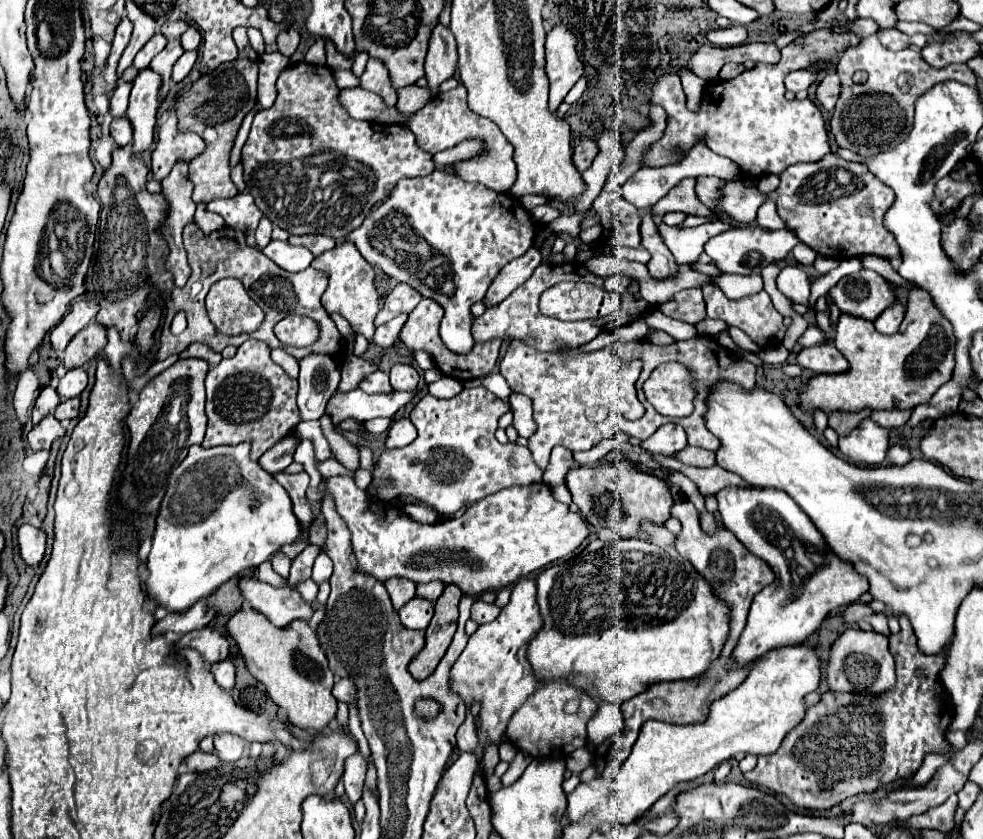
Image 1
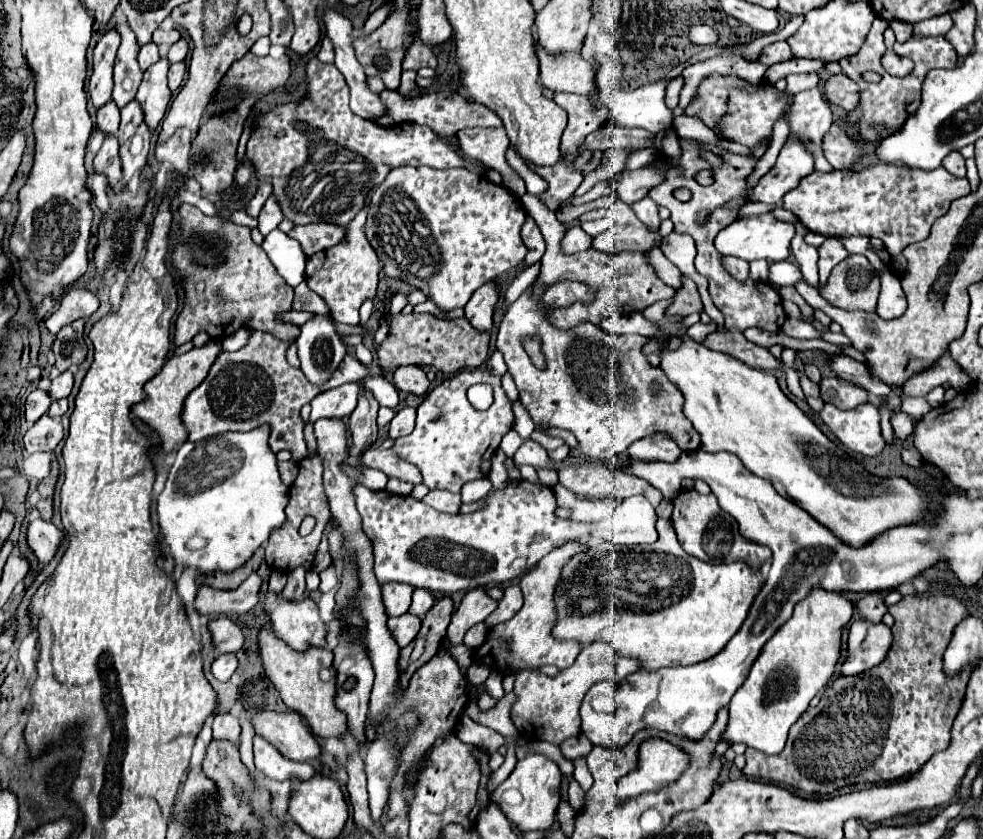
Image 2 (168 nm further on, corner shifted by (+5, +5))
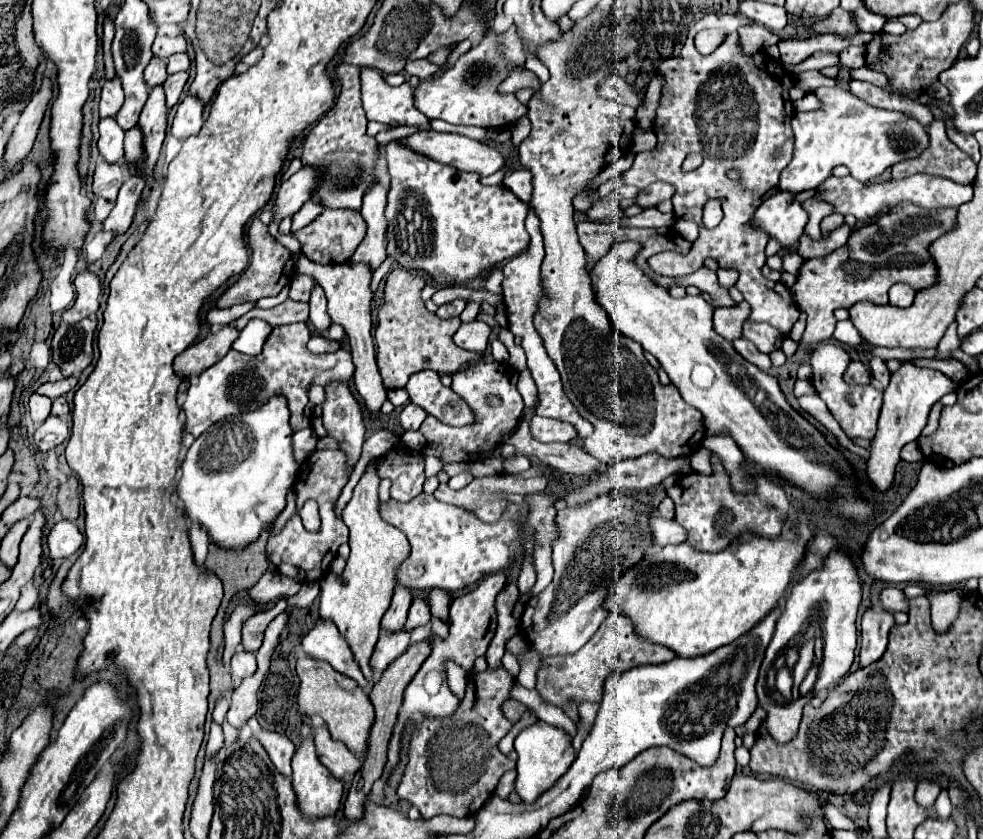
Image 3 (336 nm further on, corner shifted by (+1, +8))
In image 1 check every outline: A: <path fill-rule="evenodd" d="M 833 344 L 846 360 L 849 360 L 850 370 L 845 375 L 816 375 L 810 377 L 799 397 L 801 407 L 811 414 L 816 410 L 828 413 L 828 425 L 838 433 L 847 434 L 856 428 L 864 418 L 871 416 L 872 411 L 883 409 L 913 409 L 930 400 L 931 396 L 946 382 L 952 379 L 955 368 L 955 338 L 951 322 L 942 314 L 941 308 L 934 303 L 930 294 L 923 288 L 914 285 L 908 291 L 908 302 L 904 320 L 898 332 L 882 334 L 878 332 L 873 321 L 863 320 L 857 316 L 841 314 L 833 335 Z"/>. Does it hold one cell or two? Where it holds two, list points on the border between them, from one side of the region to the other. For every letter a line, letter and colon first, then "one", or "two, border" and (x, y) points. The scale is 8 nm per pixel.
A: two, border (872, 410), (869, 407), (863, 407), (857, 411), (832, 410), (828, 413)

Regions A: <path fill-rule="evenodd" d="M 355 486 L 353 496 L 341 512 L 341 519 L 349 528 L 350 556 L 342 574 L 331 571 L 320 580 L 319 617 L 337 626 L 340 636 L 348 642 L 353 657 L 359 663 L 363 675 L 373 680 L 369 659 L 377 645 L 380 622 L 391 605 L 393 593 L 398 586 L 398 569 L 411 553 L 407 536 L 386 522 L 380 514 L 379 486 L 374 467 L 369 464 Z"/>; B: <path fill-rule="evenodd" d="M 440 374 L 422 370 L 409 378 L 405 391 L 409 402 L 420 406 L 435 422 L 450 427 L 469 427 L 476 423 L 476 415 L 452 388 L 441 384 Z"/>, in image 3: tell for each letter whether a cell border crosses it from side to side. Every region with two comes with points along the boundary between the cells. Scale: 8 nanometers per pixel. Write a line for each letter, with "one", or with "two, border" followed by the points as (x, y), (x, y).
A: one
B: one

